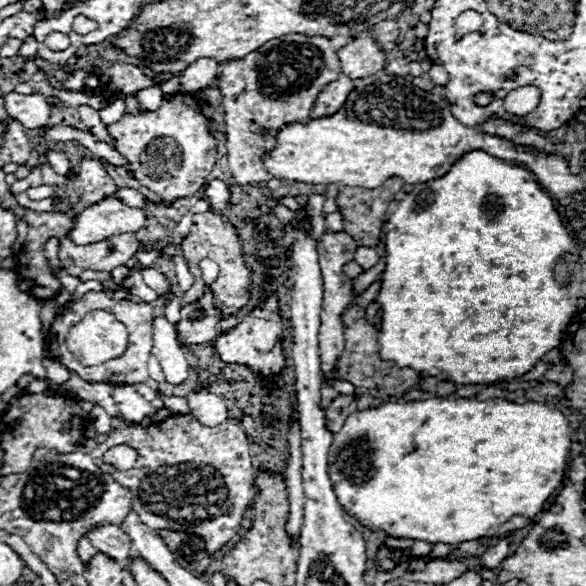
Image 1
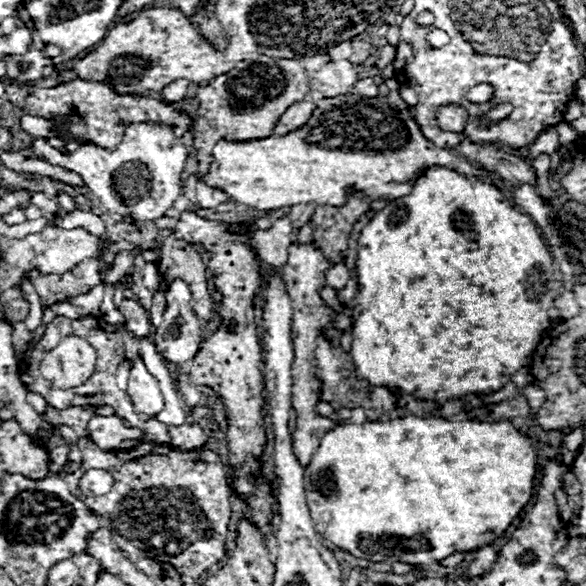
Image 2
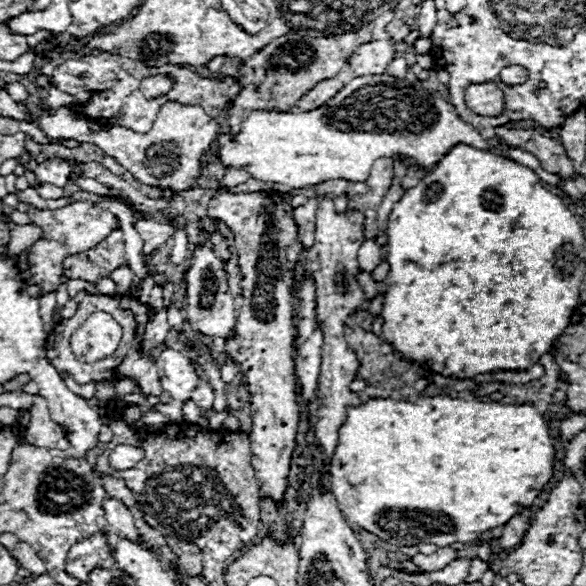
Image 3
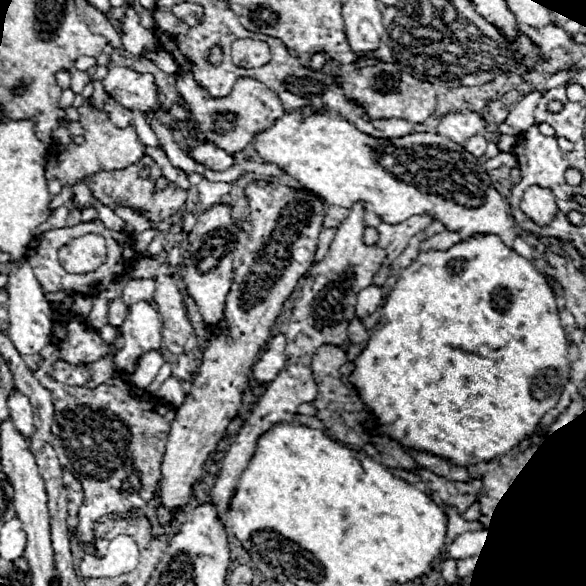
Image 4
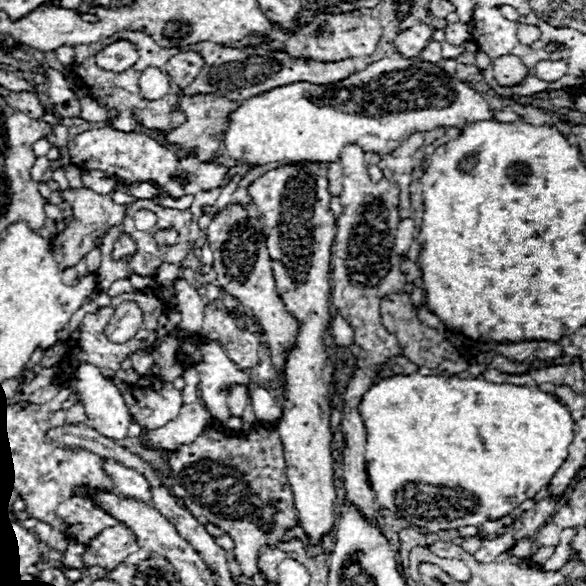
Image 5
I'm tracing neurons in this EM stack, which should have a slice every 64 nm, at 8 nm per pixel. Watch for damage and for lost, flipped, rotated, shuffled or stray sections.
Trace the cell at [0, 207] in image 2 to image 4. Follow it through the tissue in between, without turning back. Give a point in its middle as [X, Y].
[129, 88]

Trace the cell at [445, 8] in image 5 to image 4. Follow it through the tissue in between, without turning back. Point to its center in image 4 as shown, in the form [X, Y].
[496, 110]

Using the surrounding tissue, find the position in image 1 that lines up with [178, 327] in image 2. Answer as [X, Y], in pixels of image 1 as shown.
[207, 304]

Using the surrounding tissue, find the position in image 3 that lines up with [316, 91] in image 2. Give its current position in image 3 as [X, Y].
[348, 70]

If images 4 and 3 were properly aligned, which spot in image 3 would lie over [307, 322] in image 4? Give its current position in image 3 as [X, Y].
[326, 302]

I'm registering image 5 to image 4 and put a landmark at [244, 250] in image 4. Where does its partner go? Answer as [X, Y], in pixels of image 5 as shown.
[267, 246]

